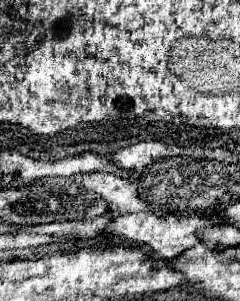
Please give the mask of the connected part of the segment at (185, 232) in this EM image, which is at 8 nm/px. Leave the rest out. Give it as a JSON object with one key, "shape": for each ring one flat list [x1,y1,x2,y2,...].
{"shape":[[127,213,127,215,115,215,111,225,105,229,111,235,119,235,131,243,137,245,147,245,151,247,161,259,171,261,173,257,179,257,185,249,191,249,193,245,201,243,199,239,199,231,205,227,213,227,219,225,223,219,219,215,213,217,175,217,175,215,167,215,167,217,159,217,157,213]]}

